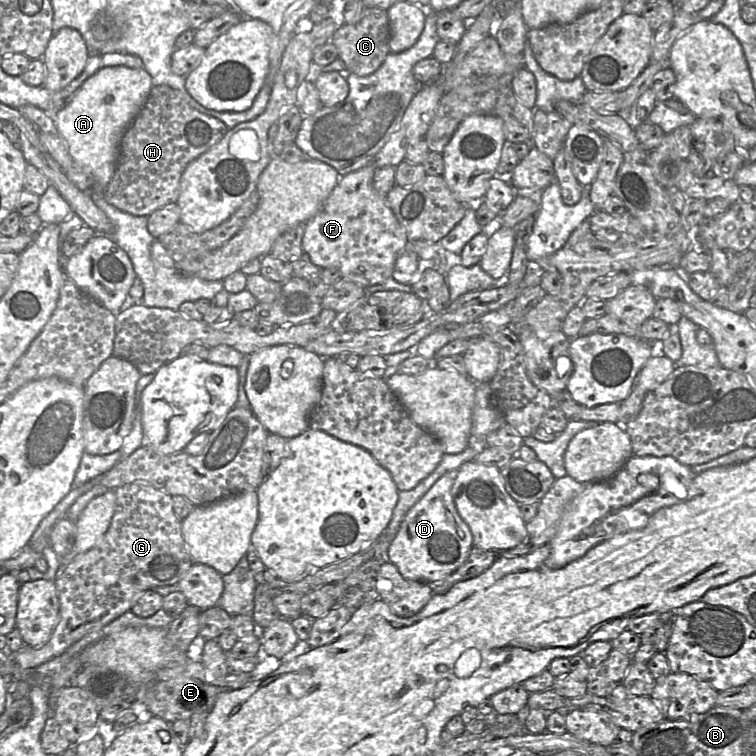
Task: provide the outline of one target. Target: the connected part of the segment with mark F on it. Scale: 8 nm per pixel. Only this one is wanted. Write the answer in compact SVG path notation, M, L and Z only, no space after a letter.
M370 163L356 171L341 176L320 210L306 222L302 248L311 262L320 268L335 267L341 273L341 279L354 282L362 287L379 284L392 277L395 262L407 246L405 230L388 206L385 196L373 187L376 167Z

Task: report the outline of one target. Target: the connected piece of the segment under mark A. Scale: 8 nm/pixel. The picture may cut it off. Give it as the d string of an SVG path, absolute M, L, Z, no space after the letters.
M105 67L89 77L54 116L56 129L71 157L90 171L94 179L94 194L103 194L111 181L121 138L141 110L152 87L151 77L144 68Z

